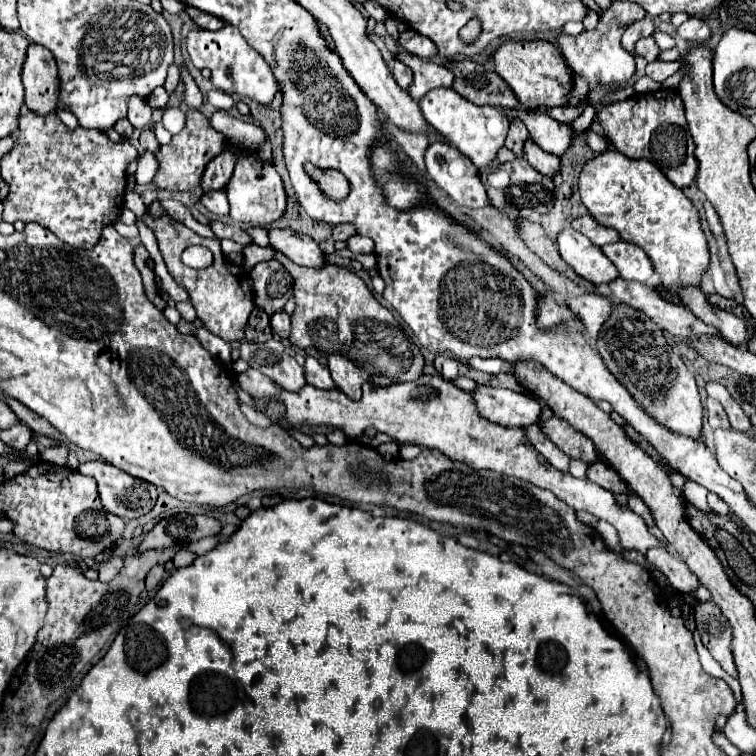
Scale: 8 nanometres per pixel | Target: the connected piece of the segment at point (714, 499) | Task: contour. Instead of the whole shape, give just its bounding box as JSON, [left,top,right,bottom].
[708,493,730,515]

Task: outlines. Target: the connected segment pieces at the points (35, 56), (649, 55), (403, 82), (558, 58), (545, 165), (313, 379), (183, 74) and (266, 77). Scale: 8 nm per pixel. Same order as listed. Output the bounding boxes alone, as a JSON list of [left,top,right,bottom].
[[22,43,58,115],[636,37,660,61],[392,59,412,89],[490,39,572,109],[524,139,560,175],[304,355,334,389],[180,65,203,110],[186,27,280,105]]

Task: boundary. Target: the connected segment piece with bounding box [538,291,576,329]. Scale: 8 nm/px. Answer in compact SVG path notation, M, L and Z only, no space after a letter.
M540 291L540 307L538 307L538 323L540 327L548 329L548 327L556 327L560 323L568 323L576 319L572 315L572 311L568 311L566 305L558 305L548 293Z

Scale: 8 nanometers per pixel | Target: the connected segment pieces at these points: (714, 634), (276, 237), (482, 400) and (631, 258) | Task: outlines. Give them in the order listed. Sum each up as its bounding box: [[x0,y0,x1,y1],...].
[[694,601,738,677],[268,229,326,269],[472,385,542,427],[602,241,654,283]]

